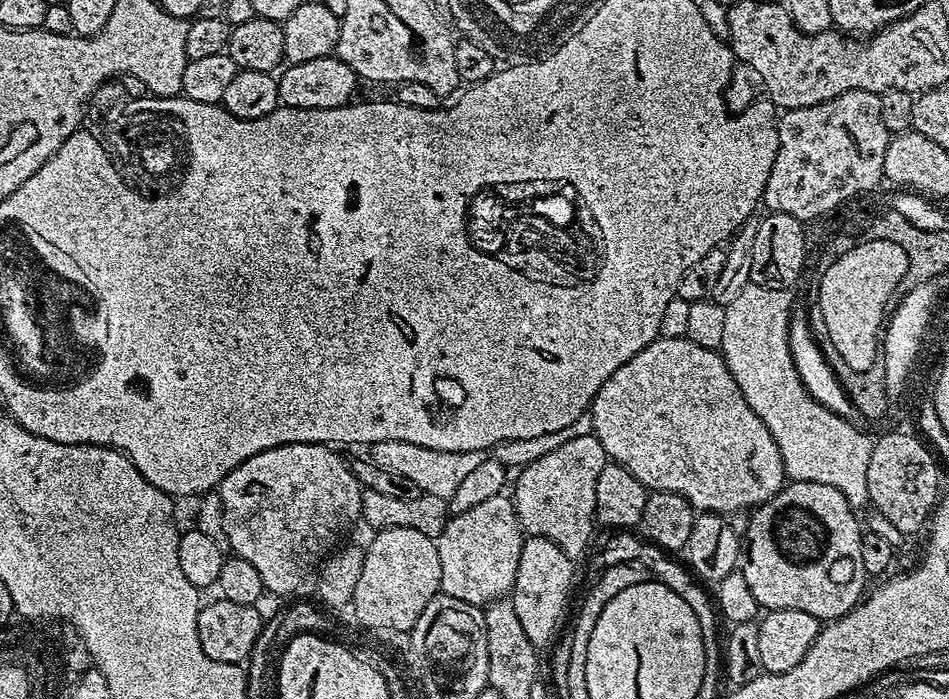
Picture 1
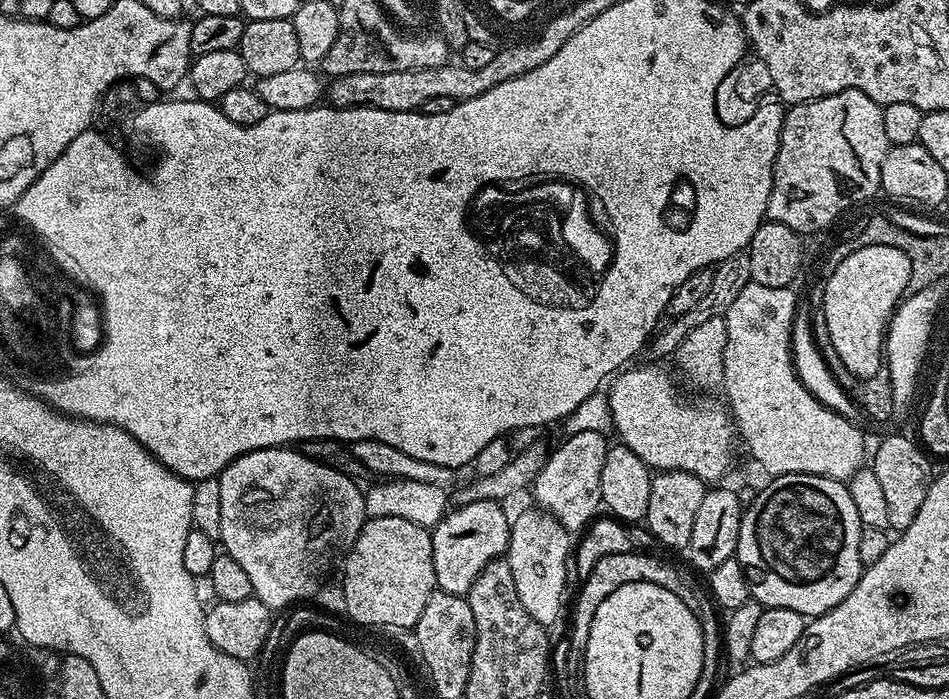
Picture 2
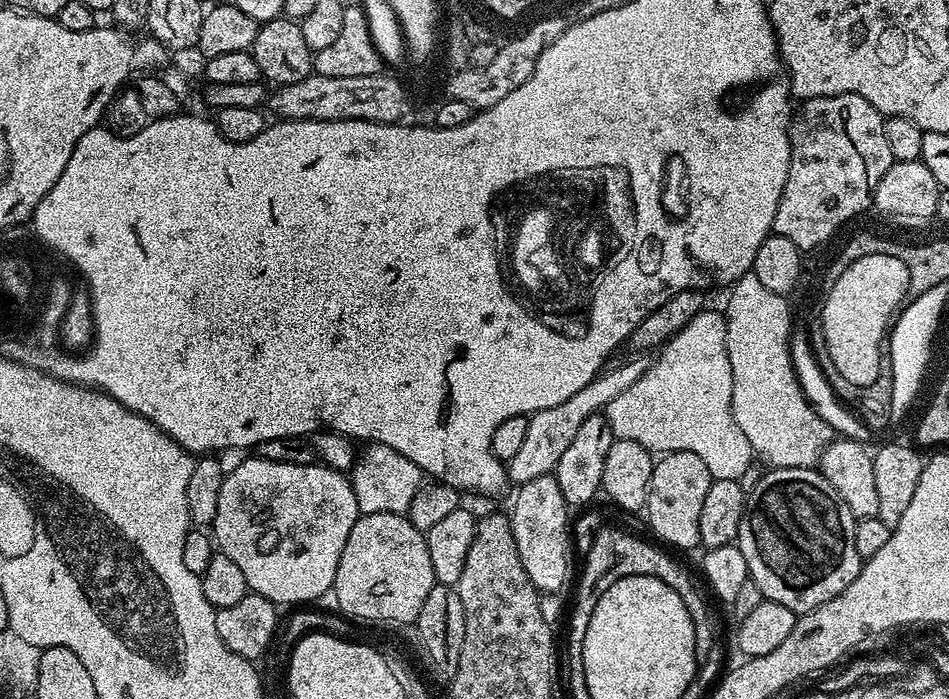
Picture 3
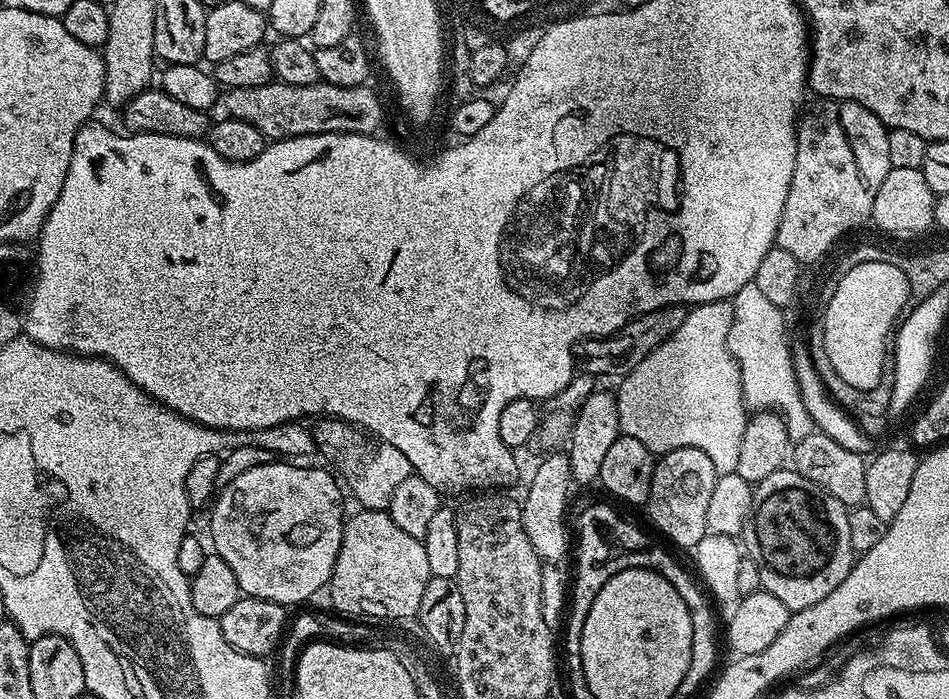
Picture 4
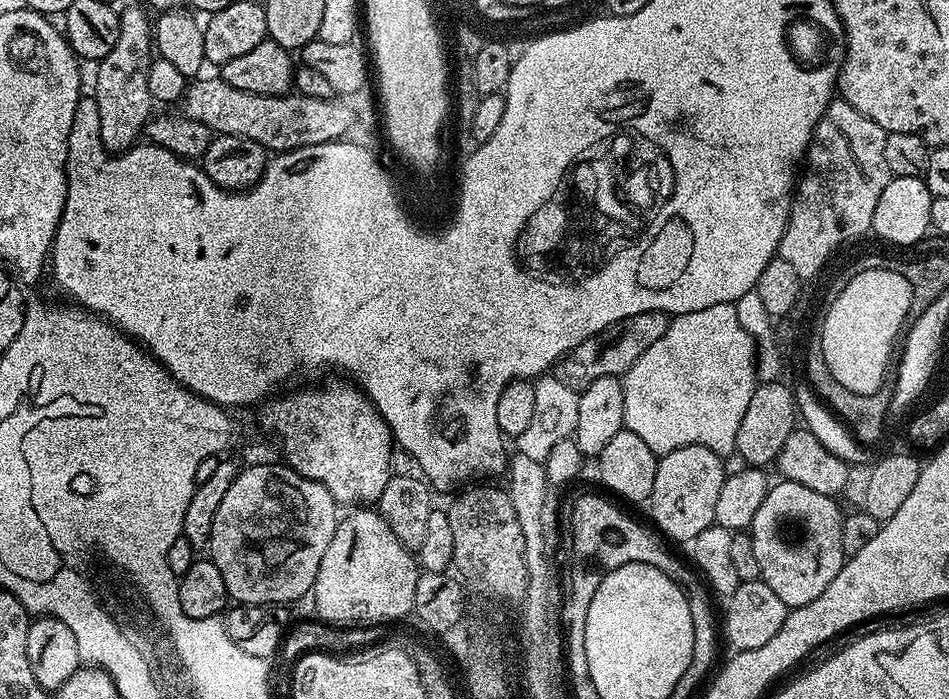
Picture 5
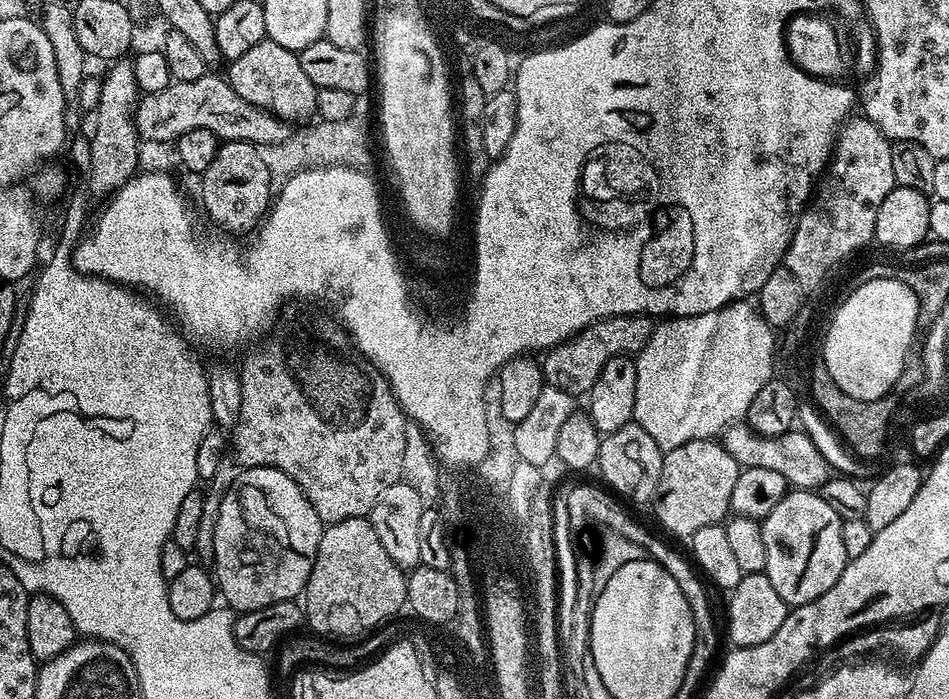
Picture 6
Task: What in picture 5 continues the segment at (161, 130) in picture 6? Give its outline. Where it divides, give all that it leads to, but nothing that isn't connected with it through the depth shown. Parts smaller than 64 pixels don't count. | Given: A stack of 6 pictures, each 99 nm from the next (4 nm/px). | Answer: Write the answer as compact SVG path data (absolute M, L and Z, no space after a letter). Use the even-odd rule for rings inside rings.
M223 78L204 79L193 79L185 87L182 101L183 115L194 118L196 122L202 122L202 126L206 126L213 134L250 138L272 154L289 152L302 146L318 146L322 142L347 137L354 126L355 110L353 105L344 98L306 98L299 94L285 94L283 96L250 94L246 90L238 90L234 86L230 86Z

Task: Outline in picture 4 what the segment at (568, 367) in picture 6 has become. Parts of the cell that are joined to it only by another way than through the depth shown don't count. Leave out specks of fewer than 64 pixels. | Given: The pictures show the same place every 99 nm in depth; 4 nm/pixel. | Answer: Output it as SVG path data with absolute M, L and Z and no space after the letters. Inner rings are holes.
M682 304L662 306L656 312L647 312L645 316L635 316L633 320L623 324L610 336L585 339L582 344L582 349L584 348L583 371L587 375L597 378L623 377L630 370L634 370L634 366L638 366L638 362L642 362L642 358L646 358L646 354L650 354L655 348L662 346L662 342L666 342L666 338L670 338L674 334L674 330L678 330L678 326L682 326L682 322L686 322L687 313L688 308Z

